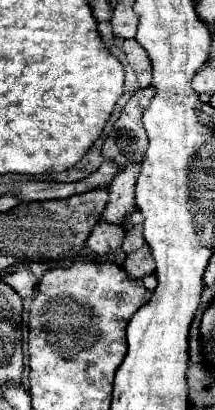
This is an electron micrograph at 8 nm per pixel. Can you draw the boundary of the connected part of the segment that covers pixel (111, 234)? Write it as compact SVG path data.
M98 221L96 227L92 229L86 245L96 253L96 255L106 255L110 251L116 251L120 245L122 245L122 239L124 239L124 227L122 225L116 225L116 223L110 223L110 221Z

